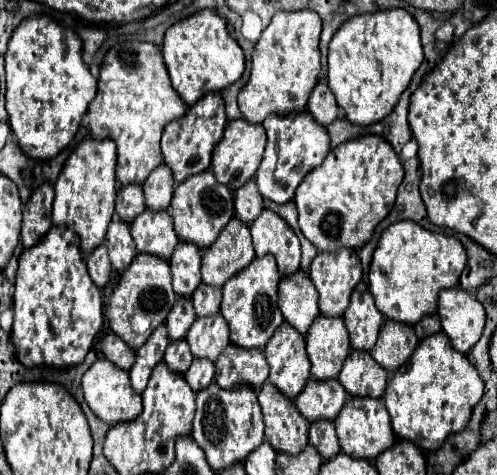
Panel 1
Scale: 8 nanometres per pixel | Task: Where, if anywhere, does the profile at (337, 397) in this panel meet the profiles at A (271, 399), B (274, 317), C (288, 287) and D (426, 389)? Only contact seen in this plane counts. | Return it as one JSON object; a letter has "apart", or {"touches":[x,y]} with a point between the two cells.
{"A":{"touches":[299,411]},"B":"apart","C":"apart","D":"apart"}

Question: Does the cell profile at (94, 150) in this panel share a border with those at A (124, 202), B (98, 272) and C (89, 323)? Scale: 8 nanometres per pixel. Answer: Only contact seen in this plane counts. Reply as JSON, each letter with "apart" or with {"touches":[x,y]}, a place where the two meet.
{"A":{"touches":[115,200]},"B":{"touches":[93,248]},"C":{"touches":[71,229]}}

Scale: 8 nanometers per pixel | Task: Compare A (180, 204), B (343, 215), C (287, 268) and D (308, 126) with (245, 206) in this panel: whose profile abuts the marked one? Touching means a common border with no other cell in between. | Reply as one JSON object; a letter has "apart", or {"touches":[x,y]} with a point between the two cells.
{"A":{"touches":[233,204]},"B":"apart","C":{"touches":[257,216]},"D":{"touches":[257,188]}}

